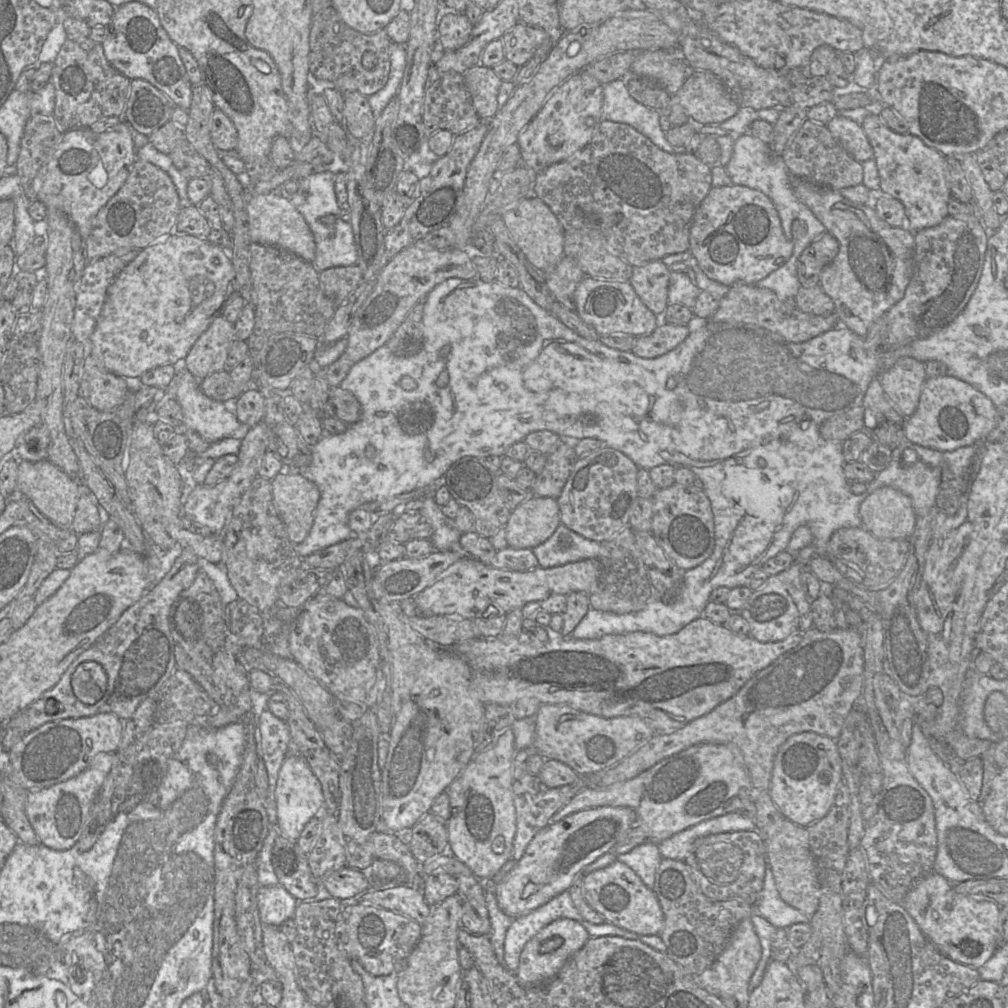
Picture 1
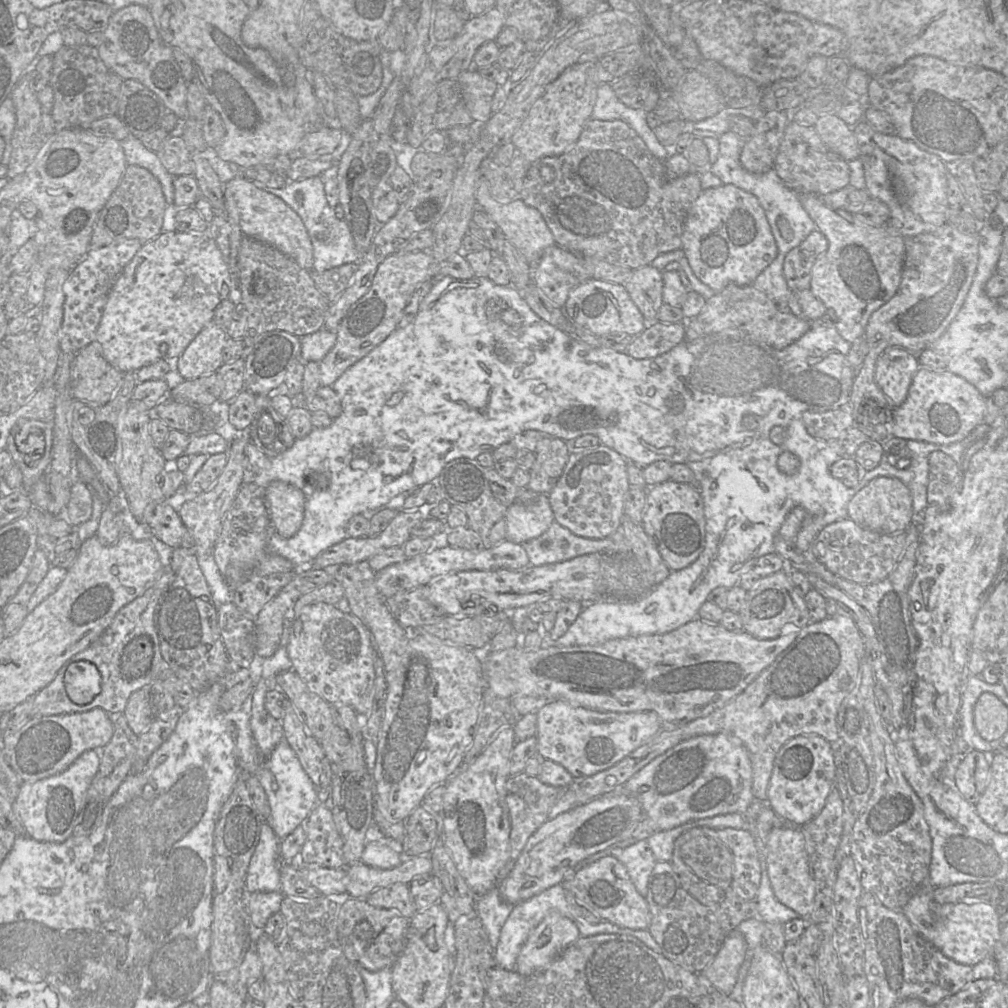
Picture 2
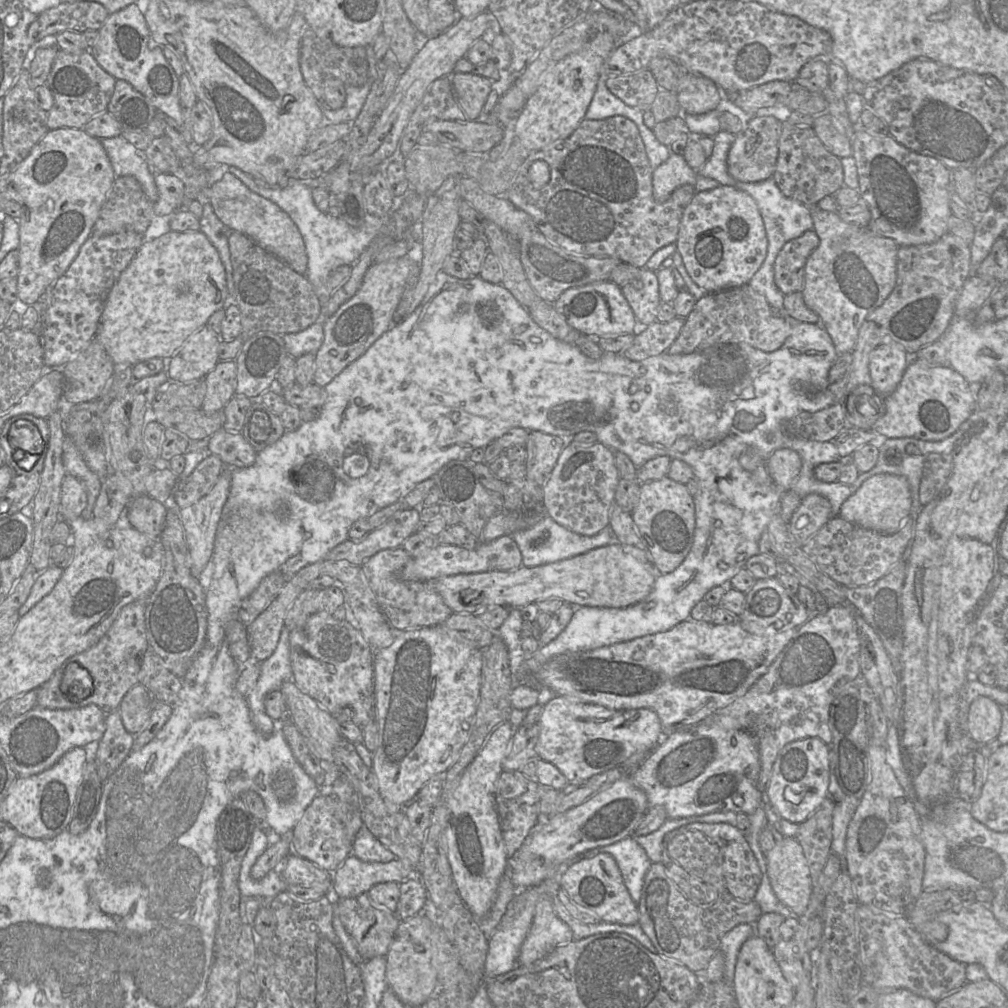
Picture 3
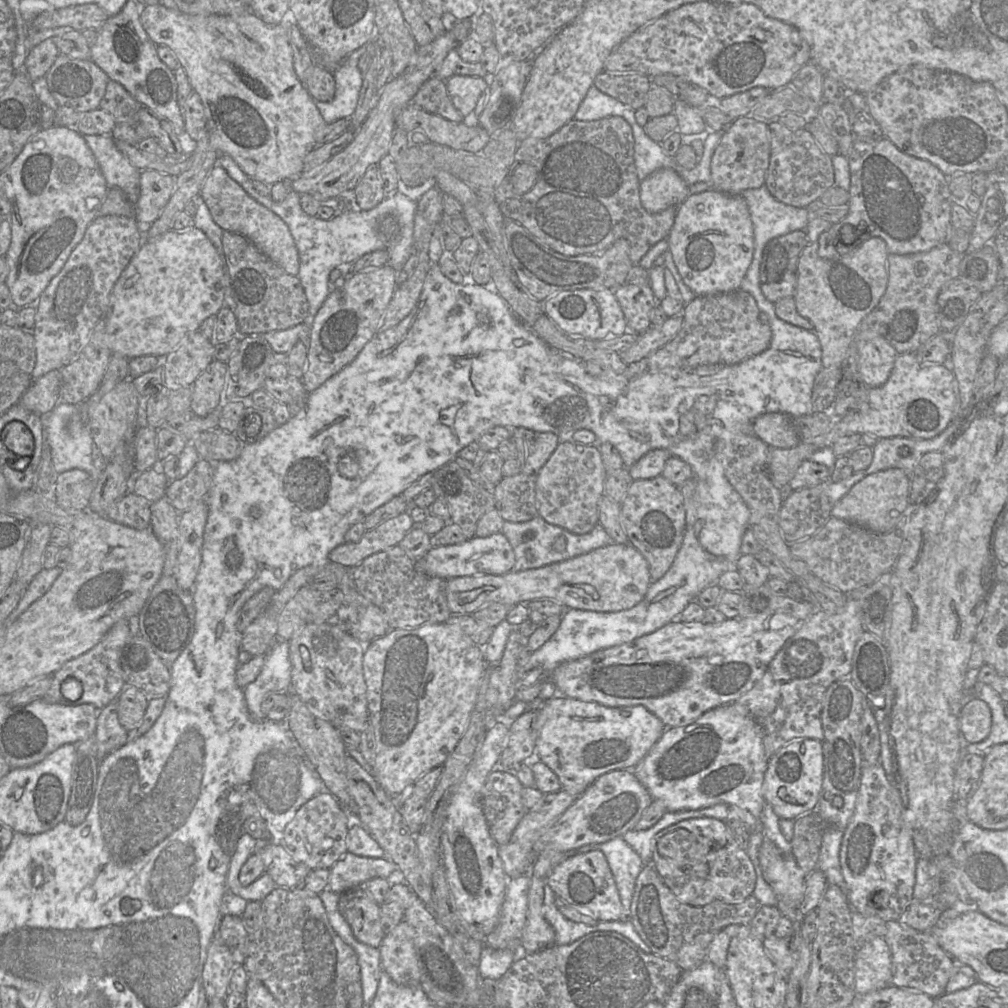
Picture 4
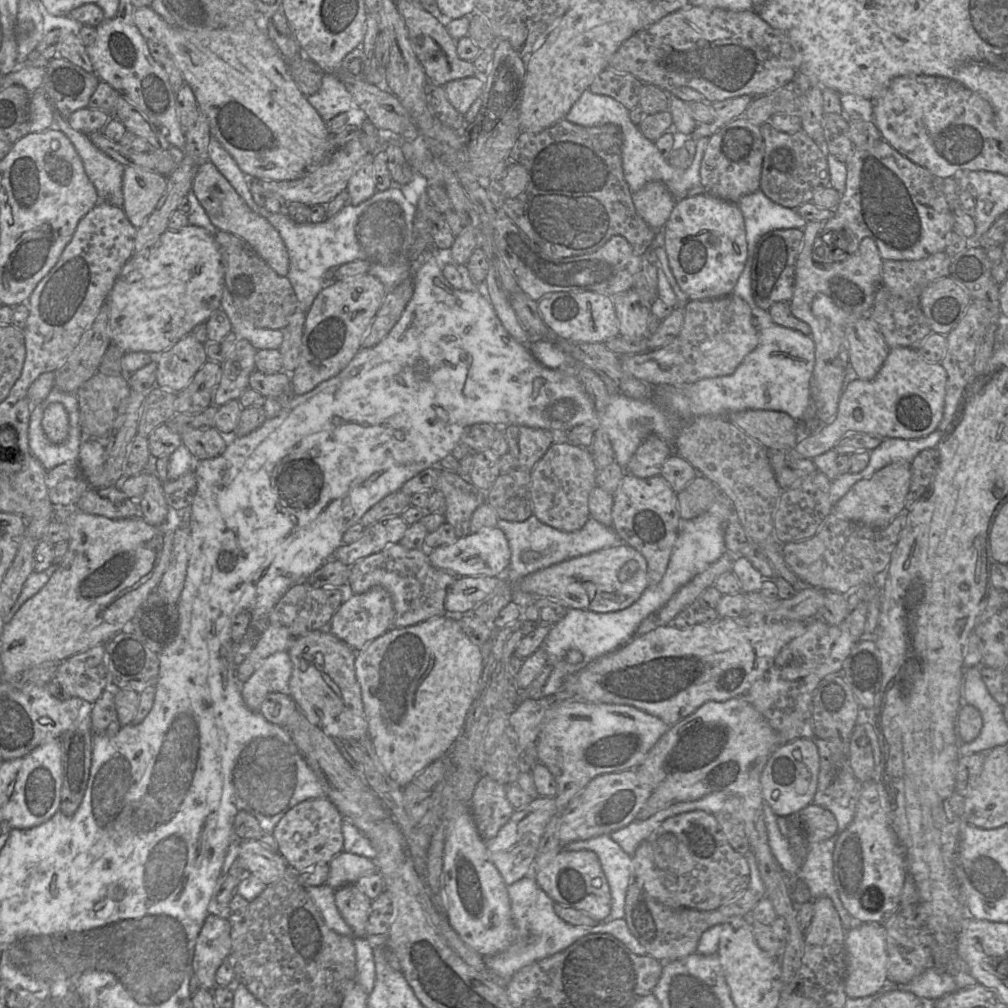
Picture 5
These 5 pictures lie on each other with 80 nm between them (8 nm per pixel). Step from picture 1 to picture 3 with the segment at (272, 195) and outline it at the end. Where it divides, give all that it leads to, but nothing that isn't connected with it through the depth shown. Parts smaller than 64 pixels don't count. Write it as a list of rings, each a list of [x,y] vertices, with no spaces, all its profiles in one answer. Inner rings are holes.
[[[230,171],[220,181],[210,185],[206,196],[216,216],[230,230],[248,236],[298,274],[306,274],[308,257],[304,240],[296,224],[279,206],[252,192]]]

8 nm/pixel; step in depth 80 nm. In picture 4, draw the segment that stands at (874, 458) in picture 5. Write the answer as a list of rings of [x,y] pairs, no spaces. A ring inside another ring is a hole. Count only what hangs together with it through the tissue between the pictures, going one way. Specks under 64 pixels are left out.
[[[952,420],[943,432],[941,432],[940,434],[938,434],[937,436],[933,438],[915,439],[915,438],[907,438],[907,437],[894,437],[894,438],[879,439],[878,442],[874,445],[874,447],[872,447],[873,448],[873,459],[872,459],[871,464],[869,465],[867,469],[863,470],[864,478],[878,471],[886,470],[889,468],[899,468],[907,474],[907,476],[909,477],[909,482],[910,482],[910,476],[912,475],[915,467],[919,463],[919,460],[921,459],[921,457],[927,452],[941,452],[948,438],[954,432],[955,432],[955,423]]]

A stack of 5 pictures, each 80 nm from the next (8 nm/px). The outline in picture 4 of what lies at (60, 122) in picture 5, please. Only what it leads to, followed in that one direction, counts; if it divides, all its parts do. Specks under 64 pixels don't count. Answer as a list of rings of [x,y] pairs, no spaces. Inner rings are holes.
[[[83,135],[104,175],[108,187],[122,189],[130,202],[136,203],[140,192],[141,171],[118,150],[110,135]]]

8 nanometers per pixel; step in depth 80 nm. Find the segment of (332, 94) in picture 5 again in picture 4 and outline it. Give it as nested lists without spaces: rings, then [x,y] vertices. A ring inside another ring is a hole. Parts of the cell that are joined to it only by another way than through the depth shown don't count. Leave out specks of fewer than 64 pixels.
[[[368,43],[350,53],[332,71],[335,80],[335,95],[331,101],[315,100],[315,104],[327,124],[338,119],[349,119],[355,112],[364,74],[357,67],[358,59],[368,48]]]

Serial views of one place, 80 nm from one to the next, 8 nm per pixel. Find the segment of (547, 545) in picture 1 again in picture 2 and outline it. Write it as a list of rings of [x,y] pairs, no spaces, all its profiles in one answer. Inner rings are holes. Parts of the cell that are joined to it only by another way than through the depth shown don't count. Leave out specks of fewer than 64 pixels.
[[[553,521],[543,534],[521,545],[527,552],[530,565],[541,566],[600,551],[612,551],[614,540],[610,540],[610,537],[603,539],[580,537]]]

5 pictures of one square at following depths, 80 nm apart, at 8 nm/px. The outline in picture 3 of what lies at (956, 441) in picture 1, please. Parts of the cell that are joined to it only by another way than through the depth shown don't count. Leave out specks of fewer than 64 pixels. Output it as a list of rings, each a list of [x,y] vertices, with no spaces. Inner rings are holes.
[[[911,358],[897,389],[884,396],[885,413],[871,431],[887,438],[943,440],[955,433],[971,415],[976,400],[974,386],[947,365],[929,365]]]

